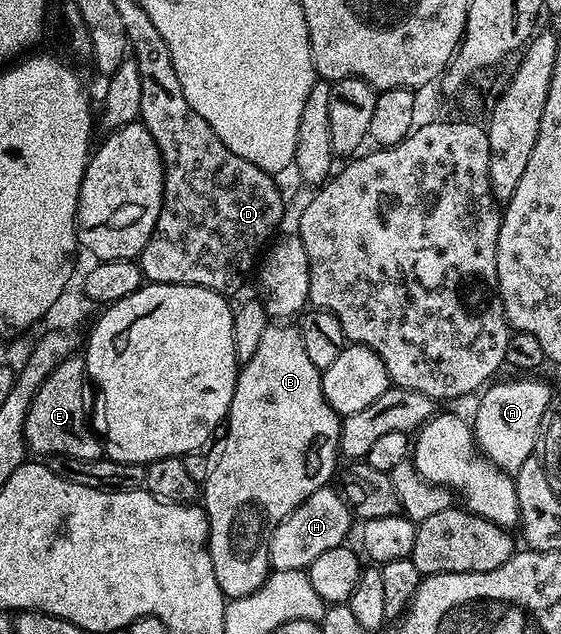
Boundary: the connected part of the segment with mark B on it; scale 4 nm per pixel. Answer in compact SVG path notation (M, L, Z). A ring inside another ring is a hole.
M270 322L267 323L264 334L260 337L260 346L256 346L256 354L252 354L252 358L246 360L238 369L238 381L234 387L232 394L232 406L226 428L226 441L222 444L222 453L218 456L218 461L209 465L204 487L200 492L200 500L206 510L206 516L210 520L210 557L212 558L212 570L216 570L216 582L220 586L220 590L228 598L236 596L247 596L256 591L261 584L266 582L267 576L270 575L272 569L270 566L270 555L268 554L268 546L270 545L270 535L274 532L274 528L284 518L288 518L288 514L292 514L292 510L296 510L296 506L300 506L312 494L316 494L316 490L327 487L331 483L330 479L335 479L336 469L339 467L340 453L338 443L340 442L340 426L342 425L340 415L329 405L322 389L322 372L312 366L312 361L308 359L307 352L304 351L304 338L301 331L297 327L292 326L290 322Z

